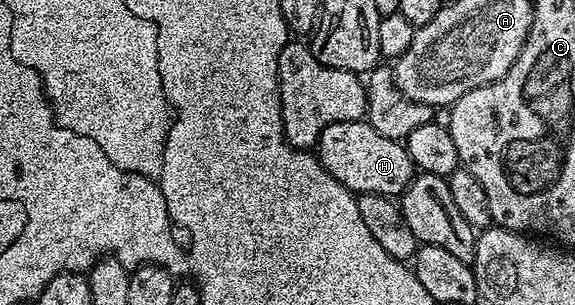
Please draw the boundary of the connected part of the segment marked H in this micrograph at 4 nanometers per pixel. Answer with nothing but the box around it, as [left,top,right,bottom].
[316,119,416,198]

